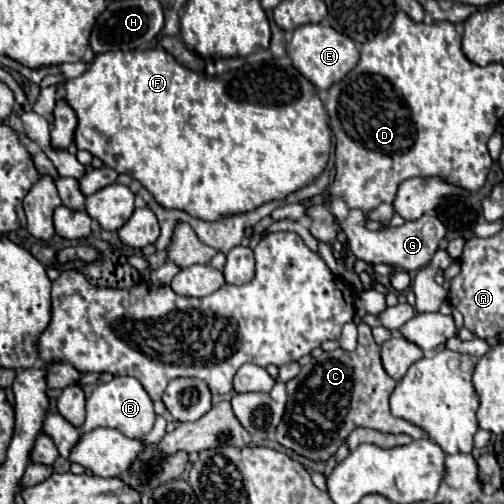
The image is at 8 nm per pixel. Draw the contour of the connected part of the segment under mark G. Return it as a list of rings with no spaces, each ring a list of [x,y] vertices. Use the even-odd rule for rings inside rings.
[[[353,209],[349,217],[341,223],[341,227],[349,239],[349,249],[357,259],[369,265],[385,263],[391,267],[401,267],[405,271],[417,271],[429,265],[433,253],[437,251],[439,241],[445,237],[445,227],[435,215],[423,215],[415,221],[407,221],[401,227],[385,227],[381,231],[369,231],[365,229],[365,213]]]

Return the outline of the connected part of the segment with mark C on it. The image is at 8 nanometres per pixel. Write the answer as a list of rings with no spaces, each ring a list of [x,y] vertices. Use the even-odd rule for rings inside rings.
[[[359,323],[359,345],[355,353],[345,353],[343,349],[323,353],[319,361],[311,359],[311,363],[301,367],[299,375],[287,383],[289,399],[283,421],[277,427],[277,441],[303,457],[327,461],[357,425],[423,439],[425,431],[421,427],[391,415],[389,397],[395,385],[397,381],[391,379],[381,365],[379,345],[371,335],[371,327]]]

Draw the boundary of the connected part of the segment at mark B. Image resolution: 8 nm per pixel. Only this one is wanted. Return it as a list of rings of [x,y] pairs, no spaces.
[[[113,377],[109,383],[101,383],[93,389],[91,397],[87,399],[87,413],[81,431],[93,431],[97,427],[111,427],[119,429],[129,439],[139,439],[153,429],[155,411],[149,393],[143,389],[139,379],[135,377]]]

